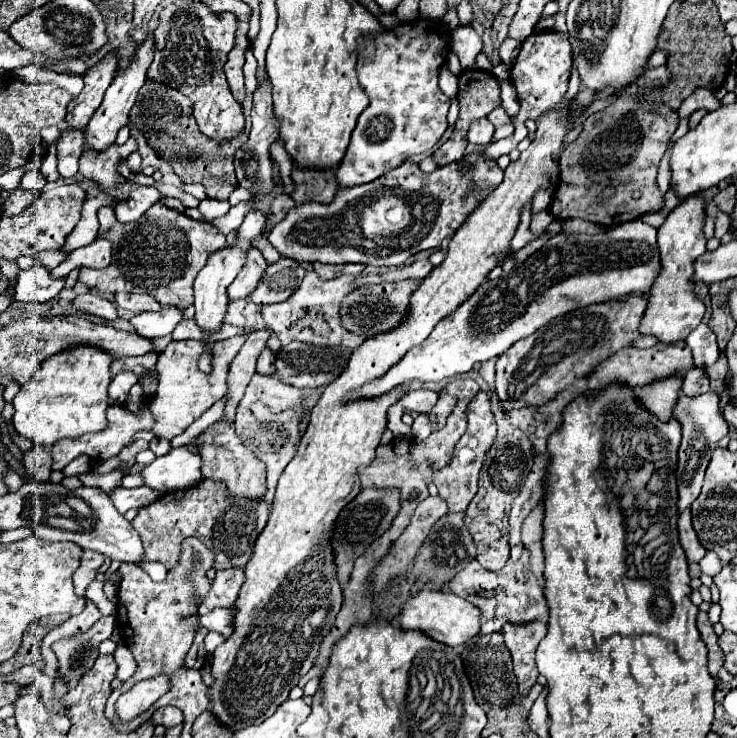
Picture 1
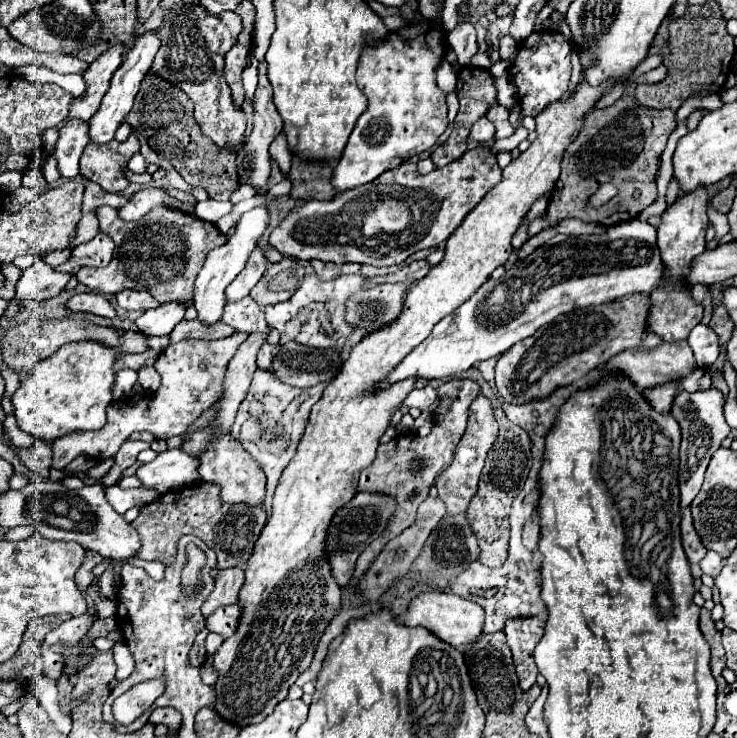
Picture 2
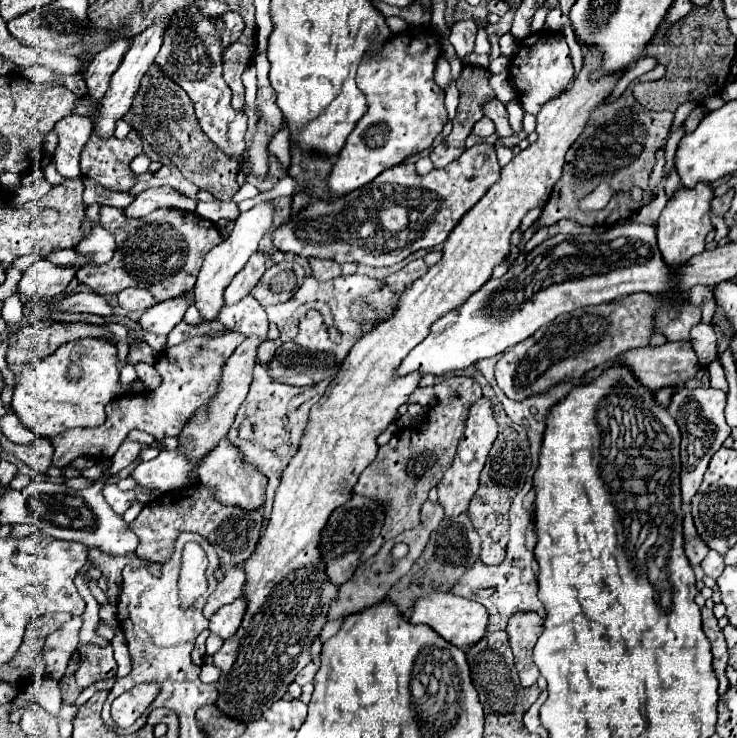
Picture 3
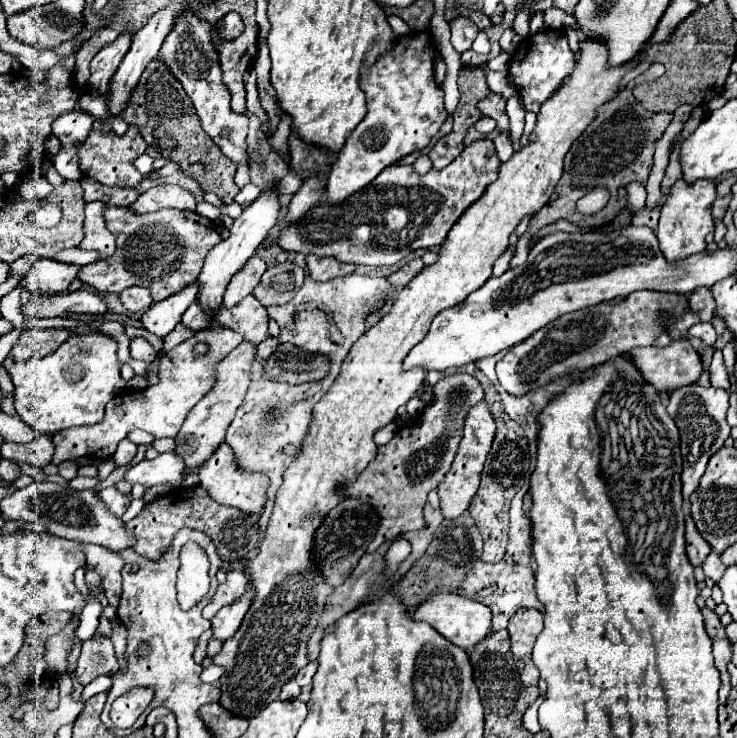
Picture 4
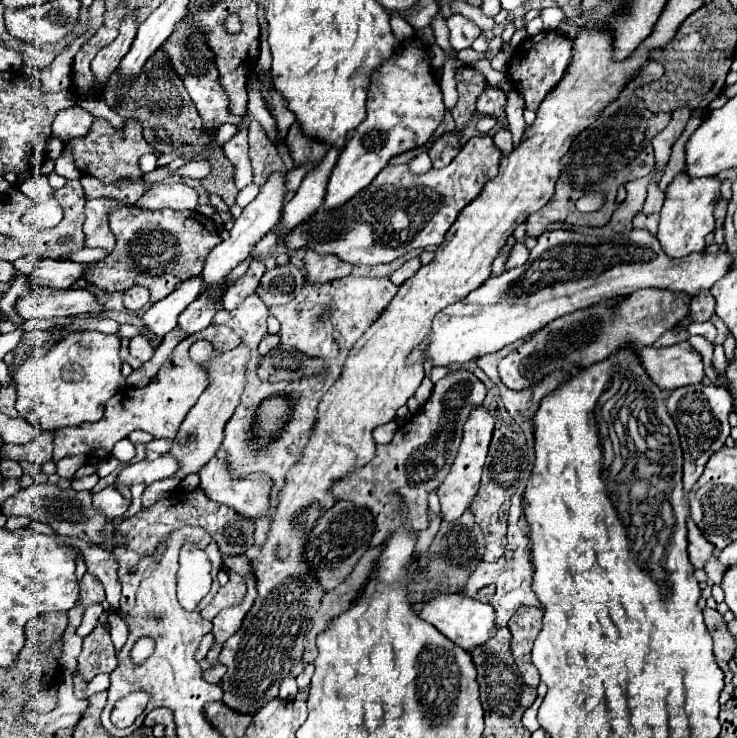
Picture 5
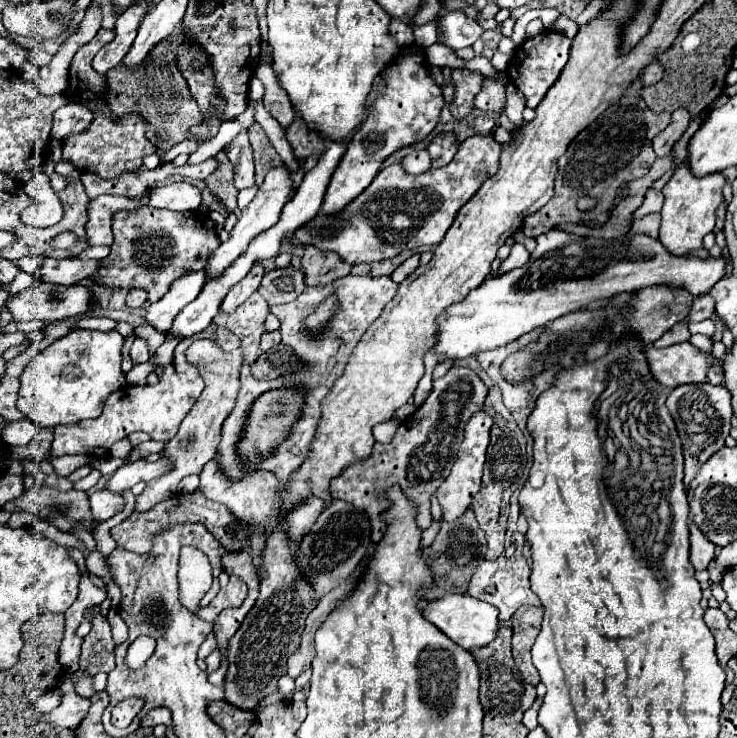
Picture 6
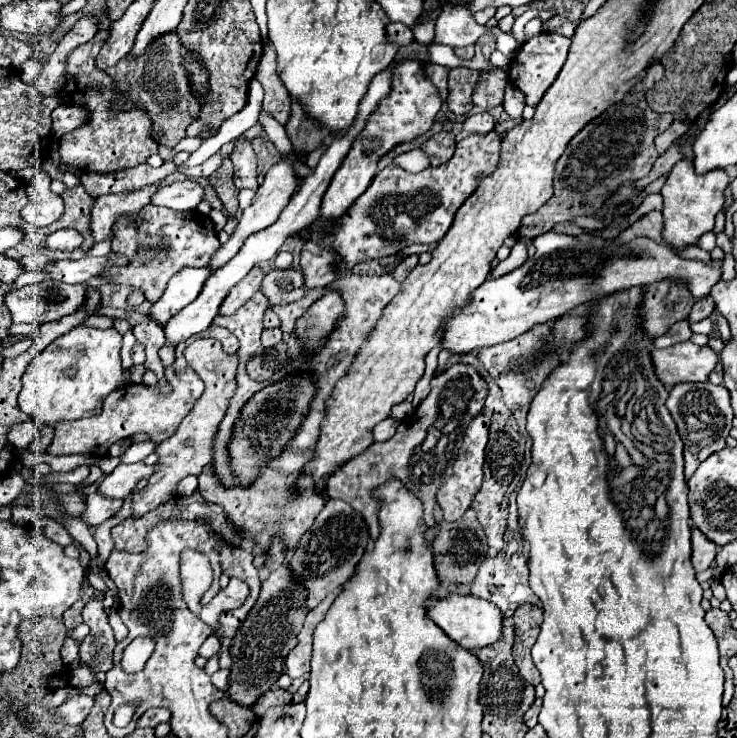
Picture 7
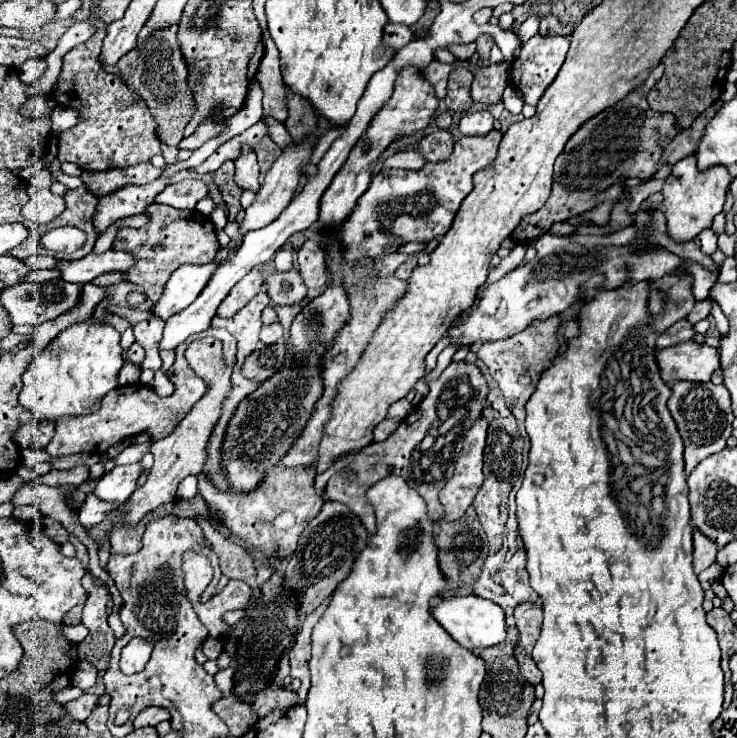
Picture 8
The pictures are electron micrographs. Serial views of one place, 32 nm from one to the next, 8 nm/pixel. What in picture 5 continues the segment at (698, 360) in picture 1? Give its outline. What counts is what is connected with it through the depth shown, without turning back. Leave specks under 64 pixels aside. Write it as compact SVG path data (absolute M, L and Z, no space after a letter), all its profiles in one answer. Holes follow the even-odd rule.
M708 320L708 322L692 322L688 326L688 332L690 334L702 334L704 338L708 338L710 342L716 338L716 326Z

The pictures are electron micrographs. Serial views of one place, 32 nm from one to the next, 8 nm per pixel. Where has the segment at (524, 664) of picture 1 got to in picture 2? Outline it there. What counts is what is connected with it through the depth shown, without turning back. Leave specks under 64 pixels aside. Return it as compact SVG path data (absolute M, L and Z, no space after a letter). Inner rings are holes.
M538 616L530 618L514 618L506 622L506 640L512 650L512 656L516 658L516 674L520 678L520 688L528 690L538 676L536 664L532 662L532 652L538 640L544 634L544 622Z

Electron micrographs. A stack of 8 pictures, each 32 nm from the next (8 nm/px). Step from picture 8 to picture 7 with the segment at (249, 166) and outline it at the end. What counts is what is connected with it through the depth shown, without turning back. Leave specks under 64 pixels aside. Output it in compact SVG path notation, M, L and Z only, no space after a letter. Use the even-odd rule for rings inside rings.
M240 140L230 160L234 164L234 184L238 188L256 190L258 188L258 180L256 180L258 168L256 168L256 154L252 150L252 144L248 144L246 140Z

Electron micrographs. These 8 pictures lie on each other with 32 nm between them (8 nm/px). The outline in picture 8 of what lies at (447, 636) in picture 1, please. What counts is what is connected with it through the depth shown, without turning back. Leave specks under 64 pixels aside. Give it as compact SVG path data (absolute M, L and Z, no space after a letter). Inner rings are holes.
M454 596L448 600L442 600L434 608L434 618L442 624L442 628L464 648L472 652L480 652L482 648L496 646L506 640L508 636L508 624L506 624L506 614L504 610L484 598L478 596Z

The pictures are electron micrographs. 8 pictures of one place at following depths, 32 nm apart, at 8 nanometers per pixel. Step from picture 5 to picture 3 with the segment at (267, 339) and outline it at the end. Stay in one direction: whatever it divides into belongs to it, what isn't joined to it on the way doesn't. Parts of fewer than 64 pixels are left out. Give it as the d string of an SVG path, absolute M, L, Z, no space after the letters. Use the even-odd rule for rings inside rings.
M264 340L260 346L258 346L258 360L262 364L268 364L268 360L274 356L276 352L276 342L274 340Z

